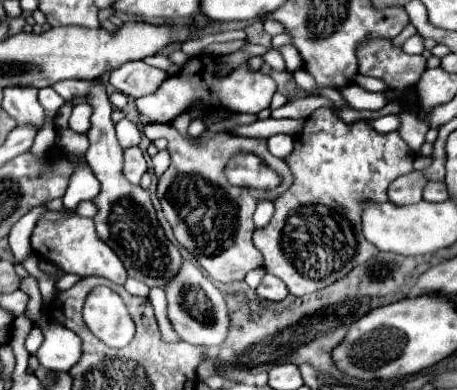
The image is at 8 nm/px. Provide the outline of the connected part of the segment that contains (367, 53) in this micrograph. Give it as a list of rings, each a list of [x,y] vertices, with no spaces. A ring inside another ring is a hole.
[[[370,39],[363,41],[358,49],[360,73],[382,79],[390,89],[414,85],[426,69],[422,55],[406,55],[394,47],[392,41]]]

